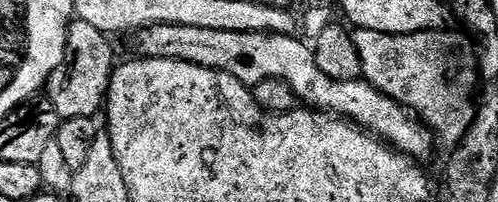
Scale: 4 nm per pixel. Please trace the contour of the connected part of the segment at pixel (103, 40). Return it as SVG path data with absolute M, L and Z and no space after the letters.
M76 19L69 25L62 63L58 63L46 82L46 96L61 119L95 118L96 112L105 108L114 68L112 45L108 41L111 41L109 34L98 31L90 23Z

